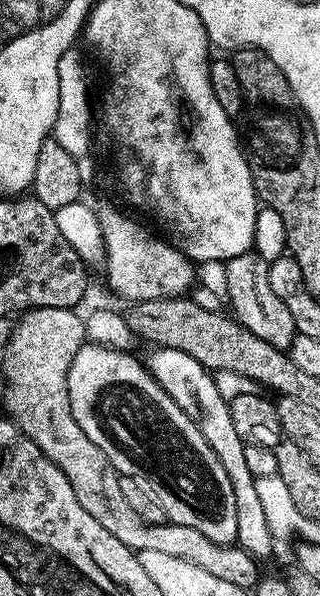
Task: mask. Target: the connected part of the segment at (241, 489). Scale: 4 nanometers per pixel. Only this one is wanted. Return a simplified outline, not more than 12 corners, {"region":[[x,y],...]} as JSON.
{"region":[[151,350],[146,368],[186,411],[234,491],[261,501],[214,376],[186,351]]}

